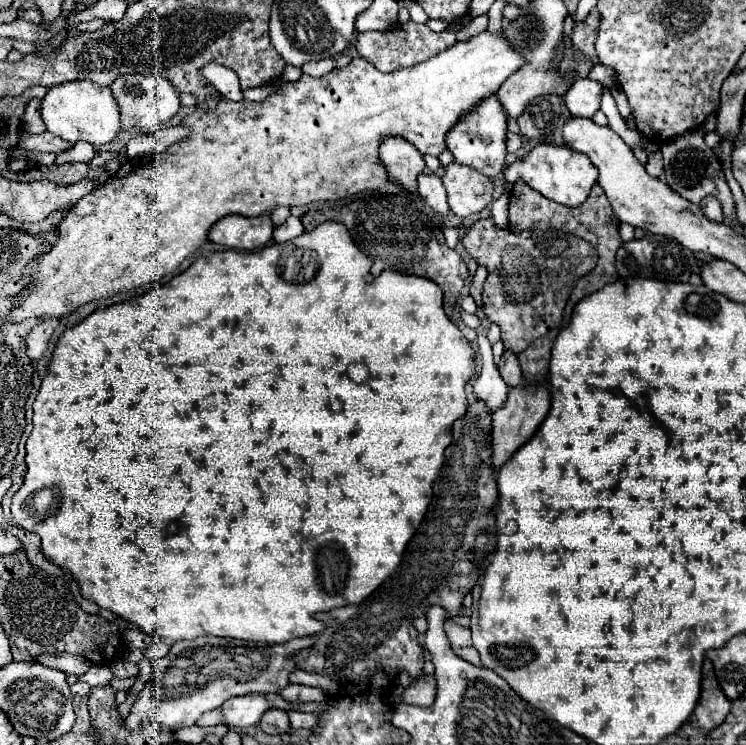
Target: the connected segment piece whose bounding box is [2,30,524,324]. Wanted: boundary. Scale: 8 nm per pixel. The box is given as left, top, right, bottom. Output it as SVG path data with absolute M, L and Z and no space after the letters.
M488 30L482 32L480 36L474 36L472 40L464 42L464 44L454 44L452 48L448 48L448 52L440 52L440 56L434 56L426 62L422 62L420 66L412 66L412 68L404 68L404 70L396 70L396 72L390 72L390 74L384 74L380 70L376 70L372 64L368 64L368 60L364 58L354 58L346 68L338 68L322 78L314 78L314 76L306 76L302 74L302 78L298 82L284 82L284 86L268 96L266 100L262 102L248 102L248 100L242 100L242 102L232 102L224 96L220 96L220 102L218 102L218 108L216 112L204 112L204 108L196 108L194 114L186 116L182 120L182 126L190 128L192 130L192 136L188 140L182 140L178 144L172 144L164 154L158 154L158 156L140 156L140 160L132 158L128 162L124 162L120 166L120 170L100 188L96 188L94 192L90 192L88 196L80 198L74 208L66 214L66 218L58 224L58 228L54 228L58 232L58 240L52 244L52 248L46 252L46 254L40 254L36 260L32 260L26 268L24 268L24 276L26 278L32 278L34 276L34 282L28 282L28 286L32 286L32 290L28 292L26 298L20 300L18 306L14 306L10 310L10 314L6 318L2 318L2 322L6 324L18 324L20 320L28 320L28 318L60 318L64 314L70 314L74 312L76 308L92 302L92 300L100 300L100 298L110 298L110 296L116 296L120 292L128 292L128 290L136 290L148 282L154 282L166 274L172 274L176 272L176 268L192 254L196 252L204 242L206 242L206 234L208 234L208 228L224 218L224 216L230 216L230 214L240 214L240 216L260 216L264 212L272 212L276 206L304 206L304 204L310 204L310 202L326 202L326 200L340 200L340 198L346 198L346 196L352 196L356 192L362 192L362 190L374 190L378 186L382 186L386 182L386 174L384 174L384 168L378 164L378 146L380 146L380 140L386 136L386 134L398 134L402 138L406 138L410 144L414 144L418 148L420 154L432 154L432 156L440 156L442 150L446 148L444 146L444 136L446 132L456 124L456 120L470 112L470 108L480 102L484 96L488 94L496 94L500 84L512 74L516 72L516 68L520 68L522 64L522 56L512 52L510 44L502 38L502 32L498 34L490 34Z

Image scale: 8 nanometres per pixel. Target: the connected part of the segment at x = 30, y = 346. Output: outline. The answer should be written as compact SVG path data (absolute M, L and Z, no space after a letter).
M44 320L30 330L30 334L26 336L26 354L30 360L42 358L42 354L48 348L48 340L50 340L54 328L58 326L58 322L60 320Z

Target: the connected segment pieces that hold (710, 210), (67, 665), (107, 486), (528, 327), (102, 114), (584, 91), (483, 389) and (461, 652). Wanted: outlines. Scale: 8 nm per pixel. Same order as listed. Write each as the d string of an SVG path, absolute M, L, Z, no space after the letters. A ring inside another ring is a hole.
M706 196L702 202L700 202L704 214L708 216L708 220L712 222L722 222L724 220L724 214L722 214L722 206L720 202L714 198L714 196Z
M68 653L42 654L42 656L38 656L38 662L42 666L56 668L56 670L62 670L62 672L68 672L68 674L76 674L76 676L88 672L88 668L92 666L90 660Z
M322 222L314 230L304 232L284 244L270 244L264 246L262 250L256 252L212 252L210 256L198 258L188 270L182 274L174 276L169 282L157 285L148 290L146 294L132 298L130 302L124 304L114 304L102 310L96 310L90 314L84 322L76 324L74 328L68 328L52 354L52 362L48 366L48 374L42 380L40 392L34 402L34 428L32 434L26 442L26 466L28 472L24 476L22 488L14 494L12 498L12 516L18 526L24 530L36 532L42 538L42 554L50 558L54 564L68 568L76 582L80 584L80 590L84 598L90 602L98 604L104 610L114 612L120 618L126 618L134 626L138 626L142 632L158 638L168 638L168 640L194 640L200 636L228 636L228 638L238 638L238 640L254 640L254 642L288 642L294 638L302 636L314 636L324 630L324 624L314 620L316 612L330 612L332 608L348 606L348 604L360 604L366 600L400 564L400 556L408 544L408 540L414 536L416 528L420 526L428 504L432 500L432 484L438 478L444 462L444 450L452 442L452 424L466 414L468 400L466 400L466 382L474 376L476 372L476 358L470 342L464 338L464 334L450 322L442 308L442 292L432 284L432 280L422 278L422 276L408 276L408 274L398 274L394 270L384 270L380 276L370 274L370 258L364 256L356 244L352 242L348 230L338 224L338 222ZM352 362L362 362L370 368L370 378L364 384L356 384L348 378L346 368Z
M492 218L478 220L462 238L468 254L488 268L488 278L482 290L484 314L490 322L500 326L506 350L520 354L536 338L558 328L572 284L594 270L598 260L596 248L578 236L568 236L568 242L570 248L566 254L550 260L538 254L538 244L530 234L514 234L506 228L498 228Z
M78 80L78 82L64 82L58 86L52 86L46 90L46 96L42 98L40 114L47 131L62 140L71 144L84 140L92 146L106 144L118 136L120 128L120 118L118 118L118 108L116 102L112 100L110 88L102 88L98 84Z
M580 78L574 82L574 86L566 92L564 104L572 116L578 118L590 118L600 108L604 86L590 78Z
M478 334L478 348L482 354L482 374L474 380L472 396L488 406L490 412L496 412L504 406L508 396L508 386L504 384L494 360L492 360L492 346L484 334Z
M446 620L444 624L444 632L450 640L450 648L456 656L460 656L462 660L474 664L474 666L482 666L480 664L480 656L476 652L476 648L472 646L472 638L470 638L470 628L464 628L464 626L458 626L456 622L452 620Z

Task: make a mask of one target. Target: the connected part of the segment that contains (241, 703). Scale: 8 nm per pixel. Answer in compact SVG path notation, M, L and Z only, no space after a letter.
M246 694L246 696L236 696L232 700L226 700L224 706L224 724L226 726L238 726L238 728L248 728L260 722L262 714L272 710L268 704L268 698L262 694Z

